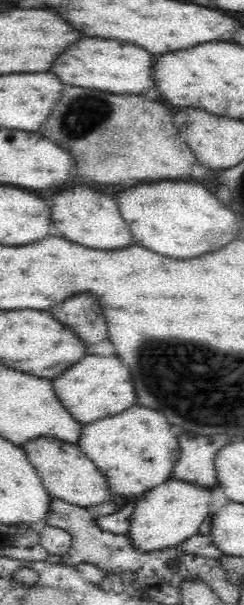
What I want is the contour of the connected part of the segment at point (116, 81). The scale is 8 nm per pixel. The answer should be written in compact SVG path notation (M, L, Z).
M84 38L66 50L52 66L52 72L66 86L96 88L102 92L114 94L144 94L146 90L156 88L152 78L154 56L138 46L126 42L104 40L104 38Z

